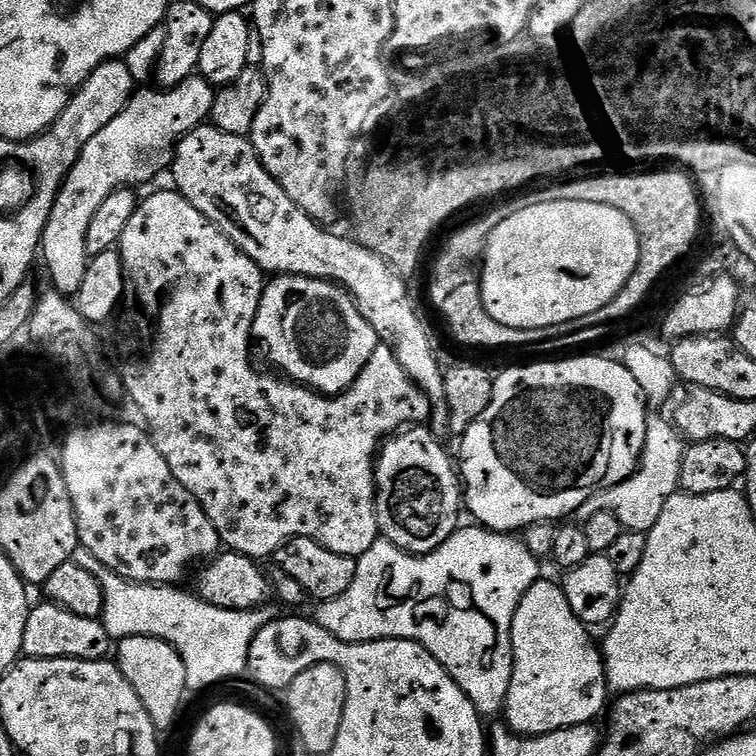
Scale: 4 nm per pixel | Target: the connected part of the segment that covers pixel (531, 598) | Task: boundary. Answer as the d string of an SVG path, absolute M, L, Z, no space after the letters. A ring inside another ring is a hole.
M547 578L535 580L518 602L512 623L512 677L506 694L503 719L518 736L541 736L579 724L591 724L610 700L608 669L604 667L601 645L592 641L589 625L583 624L570 610L566 594L559 583Z

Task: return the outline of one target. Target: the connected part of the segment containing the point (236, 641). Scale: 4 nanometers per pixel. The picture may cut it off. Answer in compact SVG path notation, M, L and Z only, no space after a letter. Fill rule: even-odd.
M83 546L77 547L74 559L78 566L90 570L90 574L94 574L102 586L102 619L113 641L119 642L131 636L153 636L166 641L174 646L182 658L186 668L186 682L192 690L220 684L231 676L243 677L248 670L250 646L258 630L262 630L262 626L266 626L278 615L277 609L272 609L272 606L226 610L208 604L191 591L179 592L181 589L176 586L136 584L102 566L102 562L98 562L98 558L94 558L94 554L90 554Z

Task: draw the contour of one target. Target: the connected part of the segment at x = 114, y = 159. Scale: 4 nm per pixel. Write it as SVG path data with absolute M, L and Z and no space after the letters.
M193 74L178 88L155 91L137 91L132 101L122 110L122 114L118 114L118 118L114 118L110 126L105 126L98 134L94 134L94 138L90 138L90 142L86 142L78 162L74 162L64 185L60 187L60 193L56 196L54 206L50 210L50 218L40 239L38 252L42 260L44 256L48 276L53 282L51 285L64 296L74 298L78 290L82 290L82 278L86 278L90 259L86 250L86 230L90 230L90 218L98 214L98 206L102 206L102 202L106 202L106 198L110 198L110 194L114 194L120 188L148 184L163 168L164 171L171 169L172 159L176 156L176 145L211 117L217 94L217 89L199 74Z

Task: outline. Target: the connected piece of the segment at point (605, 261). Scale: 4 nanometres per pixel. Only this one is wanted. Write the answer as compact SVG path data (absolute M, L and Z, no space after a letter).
M533 202L523 208L517 207L510 218L506 218L490 234L488 245L484 248L482 261L482 275L480 277L480 289L486 310L494 322L502 322L502 326L521 328L522 330L553 330L568 324L571 320L586 318L586 314L594 314L594 310L602 310L615 296L624 289L626 282L630 282L630 276L634 274L640 261L640 235L632 225L632 220L622 210L618 210L609 204L598 202Z

